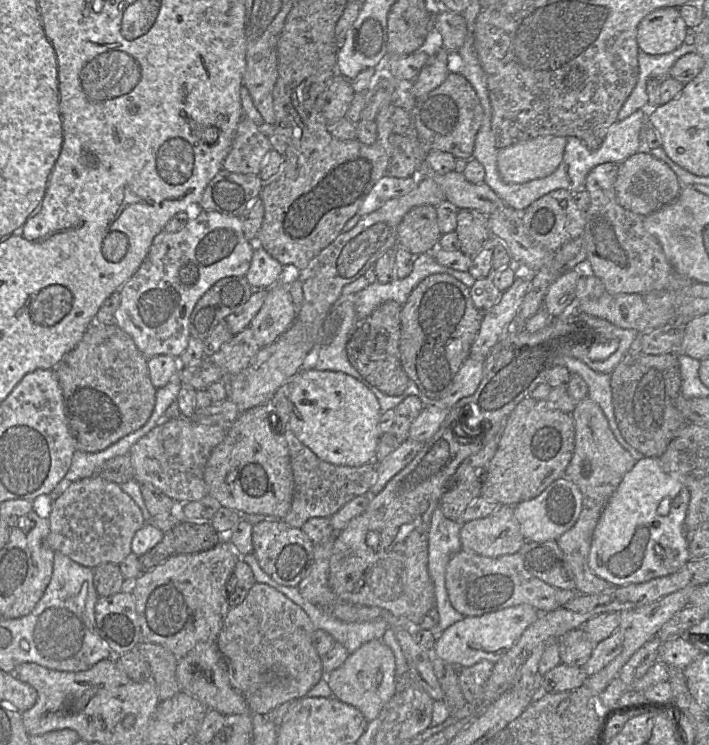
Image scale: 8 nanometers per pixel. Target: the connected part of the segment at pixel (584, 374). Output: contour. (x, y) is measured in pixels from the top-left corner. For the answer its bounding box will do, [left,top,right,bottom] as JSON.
[553,356,645,461]

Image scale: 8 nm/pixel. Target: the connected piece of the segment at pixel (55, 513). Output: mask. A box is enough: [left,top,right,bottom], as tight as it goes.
[47,475,146,569]

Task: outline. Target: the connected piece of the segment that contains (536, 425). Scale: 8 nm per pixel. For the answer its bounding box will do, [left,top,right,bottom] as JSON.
[480,398,575,506]

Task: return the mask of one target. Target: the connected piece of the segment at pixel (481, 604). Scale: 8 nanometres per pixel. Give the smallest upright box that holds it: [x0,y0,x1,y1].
[445,550,578,616]

